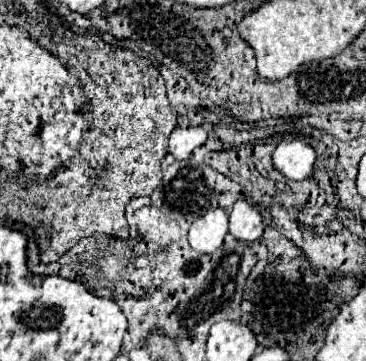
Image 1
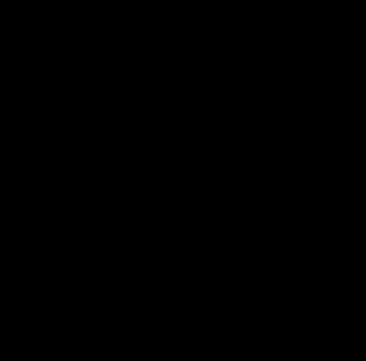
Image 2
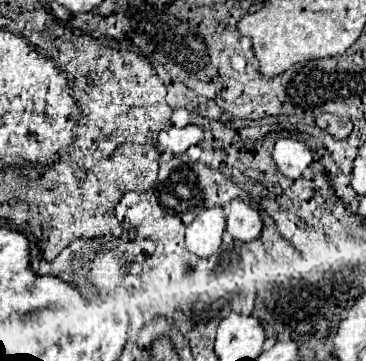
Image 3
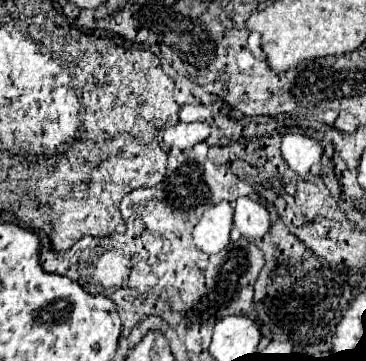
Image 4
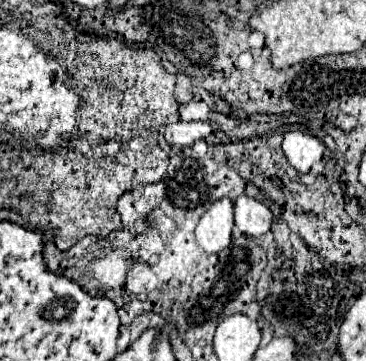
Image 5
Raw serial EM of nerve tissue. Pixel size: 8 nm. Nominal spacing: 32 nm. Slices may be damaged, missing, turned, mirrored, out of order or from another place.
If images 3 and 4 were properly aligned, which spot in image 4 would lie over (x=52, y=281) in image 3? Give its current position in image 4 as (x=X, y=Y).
(x=58, y=279)

